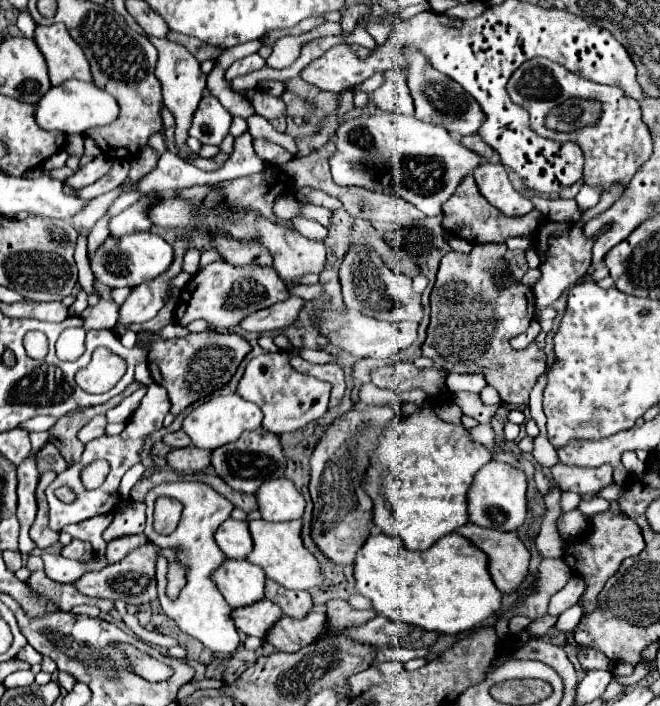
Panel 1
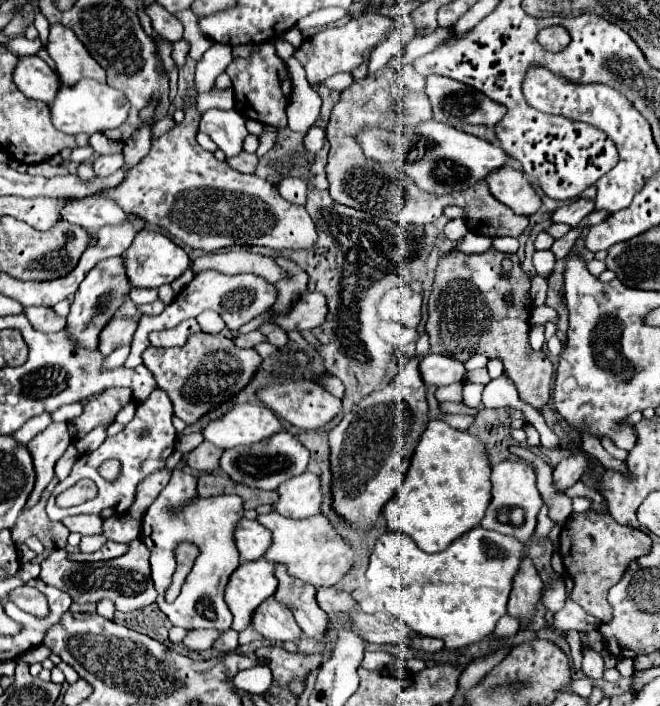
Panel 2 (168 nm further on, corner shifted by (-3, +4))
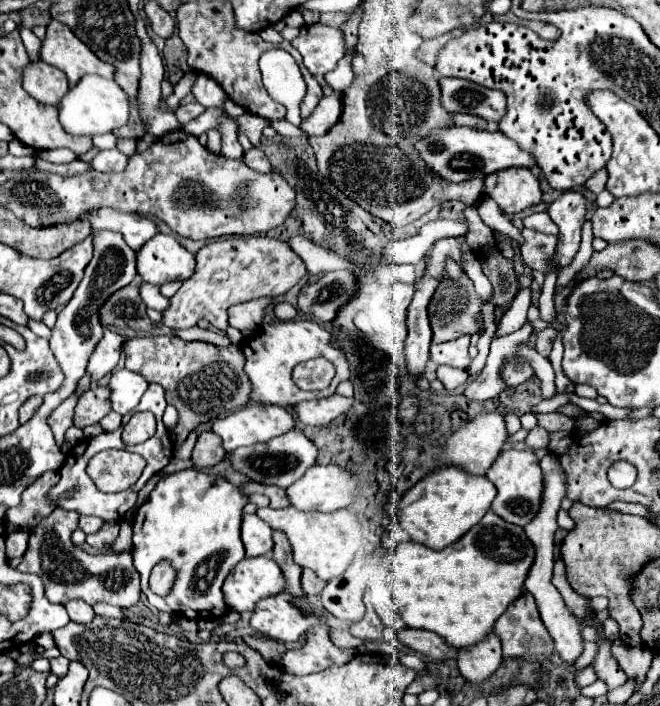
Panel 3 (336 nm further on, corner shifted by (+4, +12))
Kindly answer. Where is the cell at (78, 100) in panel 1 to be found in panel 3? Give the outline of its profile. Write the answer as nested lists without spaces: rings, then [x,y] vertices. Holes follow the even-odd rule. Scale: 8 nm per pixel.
[[[88,74],[62,98],[58,112],[60,112],[60,124],[64,126],[66,132],[74,136],[96,136],[122,128],[128,122],[130,104],[128,104],[128,96],[114,80]]]

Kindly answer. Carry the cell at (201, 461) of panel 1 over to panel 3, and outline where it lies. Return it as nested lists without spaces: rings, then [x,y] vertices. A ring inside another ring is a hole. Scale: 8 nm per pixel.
[[[202,432],[198,436],[198,442],[192,450],[192,460],[196,464],[196,468],[208,468],[218,464],[220,460],[224,460],[226,452],[220,444],[220,438],[214,432]]]

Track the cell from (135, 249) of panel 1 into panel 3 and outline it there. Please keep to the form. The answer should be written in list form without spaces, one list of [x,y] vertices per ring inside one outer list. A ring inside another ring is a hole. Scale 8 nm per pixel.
[[[168,234],[154,236],[136,254],[138,274],[148,284],[168,284],[174,280],[188,280],[196,270],[194,254],[190,254],[176,238]]]

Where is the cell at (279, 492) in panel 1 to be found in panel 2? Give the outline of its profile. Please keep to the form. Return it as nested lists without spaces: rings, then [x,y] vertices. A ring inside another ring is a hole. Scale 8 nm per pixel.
[[[305,472],[303,476],[295,476],[293,480],[283,482],[277,488],[277,494],[279,500],[273,504],[273,510],[287,518],[307,518],[319,514],[319,478],[311,472]]]

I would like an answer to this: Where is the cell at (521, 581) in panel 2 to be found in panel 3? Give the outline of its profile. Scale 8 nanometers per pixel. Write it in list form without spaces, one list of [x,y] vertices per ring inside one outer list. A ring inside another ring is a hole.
[[[524,594],[520,600],[510,604],[510,608],[498,618],[494,632],[500,638],[504,658],[522,658],[526,662],[544,662],[554,652],[552,636],[548,634],[548,630],[544,628],[542,620],[540,620],[536,600],[532,594]]]

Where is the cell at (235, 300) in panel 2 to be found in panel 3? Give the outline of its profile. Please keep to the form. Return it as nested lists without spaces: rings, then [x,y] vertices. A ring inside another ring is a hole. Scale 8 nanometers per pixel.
[[[234,236],[206,244],[196,254],[196,272],[170,298],[170,308],[164,312],[162,324],[178,330],[196,326],[198,320],[208,320],[218,330],[228,328],[226,310],[254,298],[276,298],[288,292],[306,276],[306,266],[290,246],[266,236]]]

